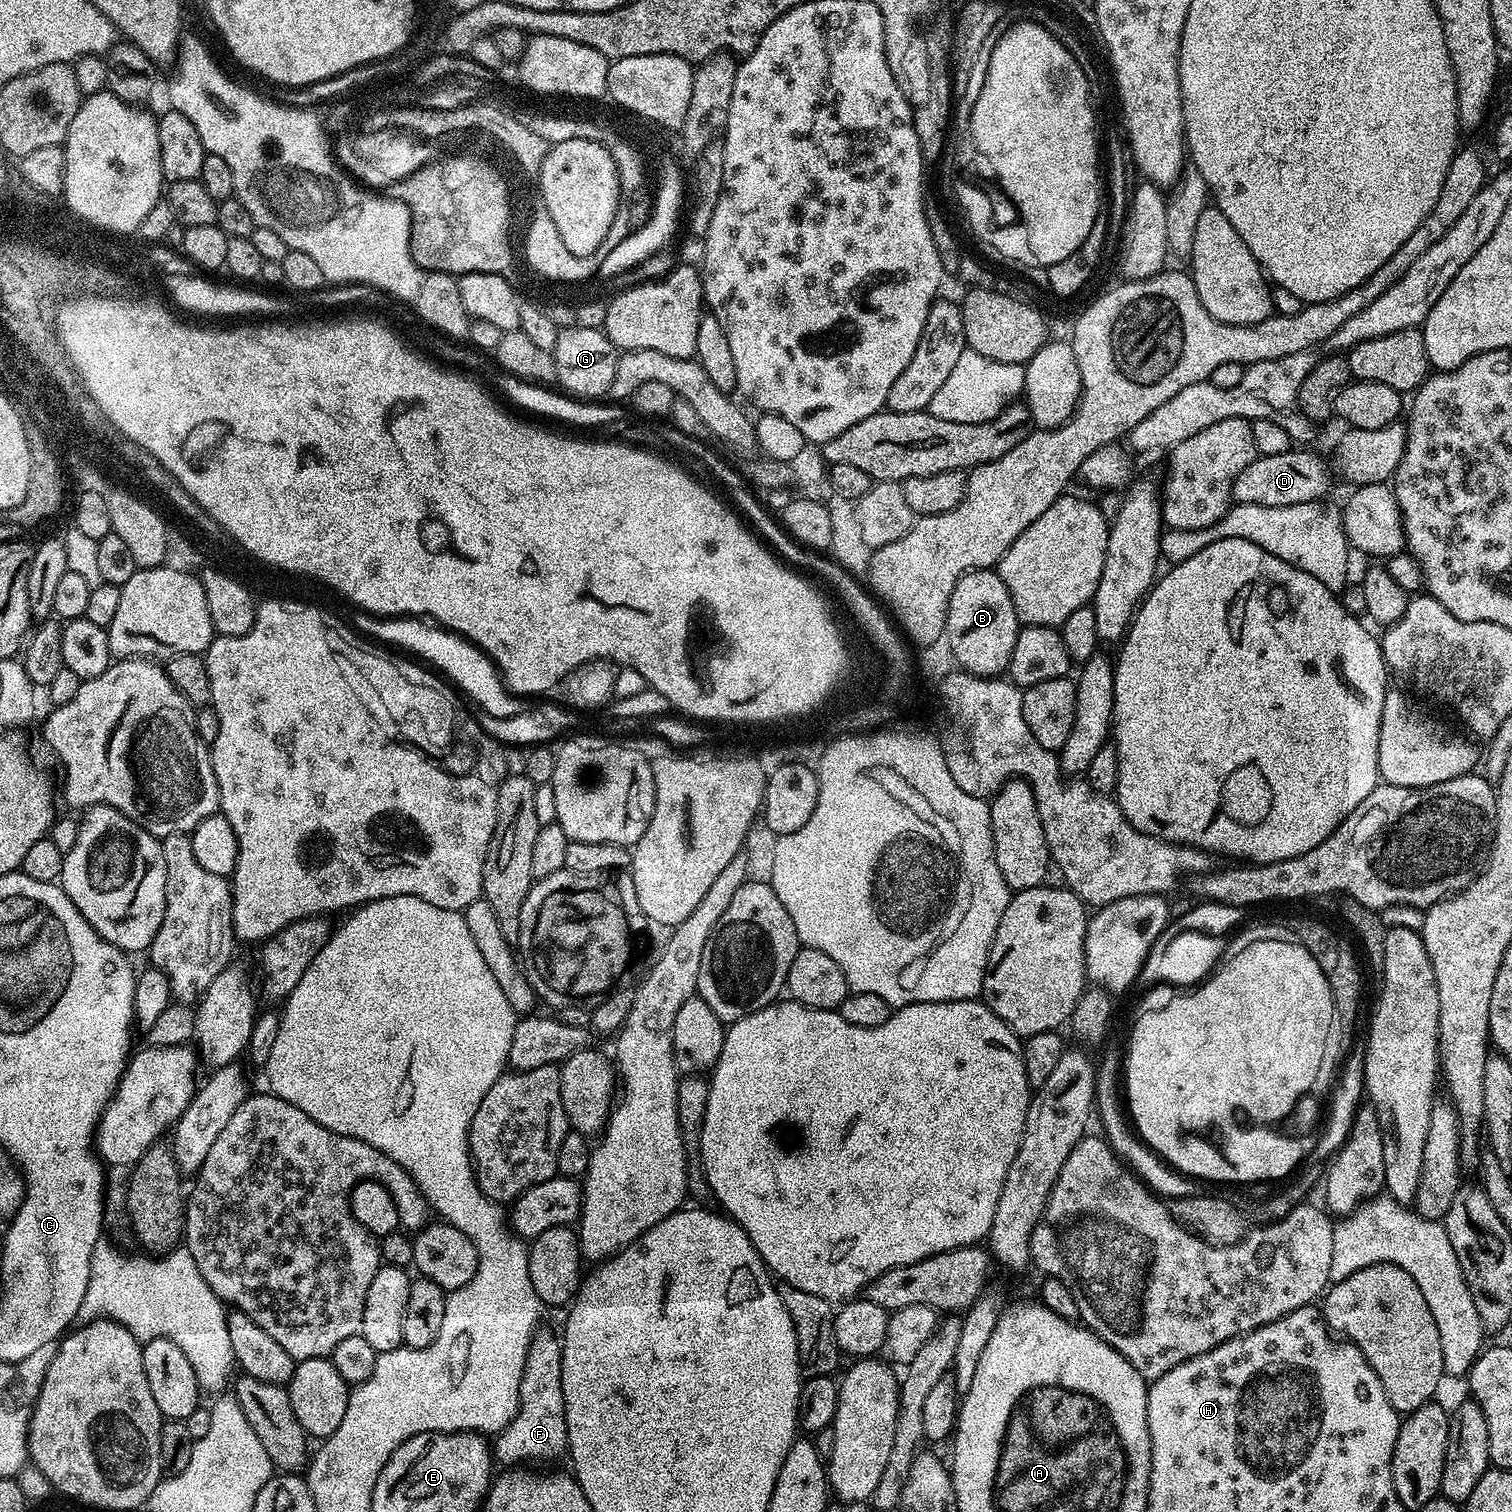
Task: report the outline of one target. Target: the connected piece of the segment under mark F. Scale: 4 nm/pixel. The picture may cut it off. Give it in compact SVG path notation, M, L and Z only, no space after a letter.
M537 1331L532 1337L526 1366L522 1374L520 1387L520 1405L518 1414L508 1423L504 1431L499 1433L494 1440L494 1456L506 1466L520 1466L523 1460L552 1460L555 1456L563 1457L568 1446L568 1431L566 1430L566 1410L564 1409L564 1395L562 1394L562 1344L552 1332Z

